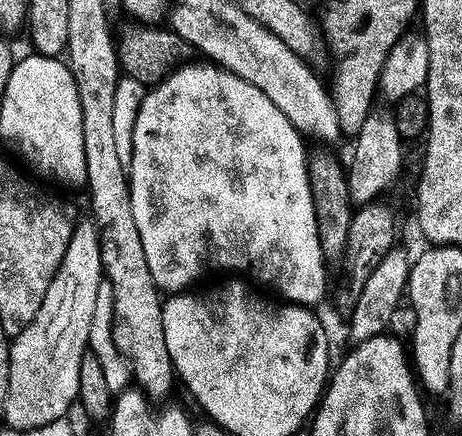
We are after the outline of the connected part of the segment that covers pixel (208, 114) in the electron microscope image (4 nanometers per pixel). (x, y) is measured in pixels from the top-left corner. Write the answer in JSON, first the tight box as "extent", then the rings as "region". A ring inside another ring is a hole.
{"extent":[129,62,329,306],"region":[[[188,62],[172,70],[158,84],[148,87],[142,93],[133,125],[132,162],[129,167],[132,212],[155,287],[163,294],[183,294],[190,289],[187,288],[190,284],[197,283],[206,272],[240,272],[241,275],[252,276],[257,283],[280,292],[286,303],[315,306],[326,292],[328,295],[329,268],[323,258],[321,242],[317,238],[317,218],[313,206],[311,180],[307,176],[309,152],[303,149],[304,137],[289,122],[289,118],[285,118],[285,114],[281,114],[281,110],[277,110],[277,106],[273,106],[273,102],[269,102],[269,98],[265,98],[261,90],[257,90],[257,86],[210,62],[195,63]]]}

